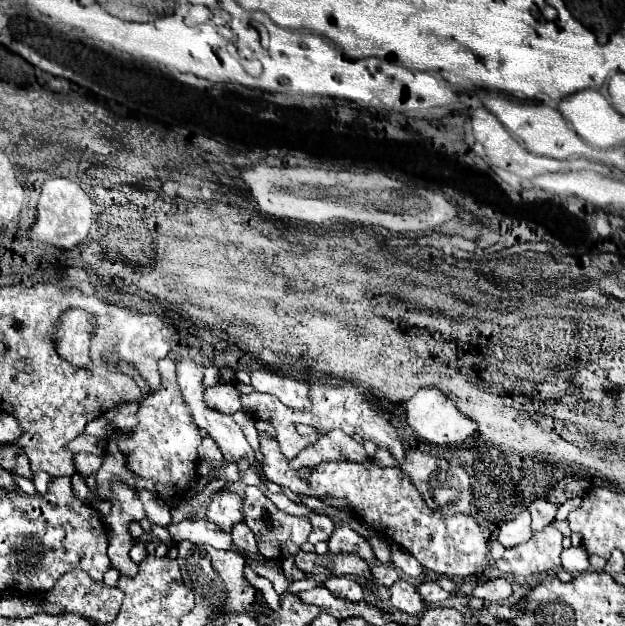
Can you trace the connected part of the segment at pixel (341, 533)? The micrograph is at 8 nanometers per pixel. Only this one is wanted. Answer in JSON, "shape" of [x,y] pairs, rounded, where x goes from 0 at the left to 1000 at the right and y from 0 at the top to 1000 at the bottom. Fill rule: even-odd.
{"shape":[[[538,840],[534,843],[534,850],[531,850],[528,863],[525,863],[525,879],[531,885],[541,885],[541,882],[573,885],[586,898],[595,898],[598,895],[598,885],[595,885],[592,869],[576,853],[570,853],[566,847],[560,847],[557,840]]]}

